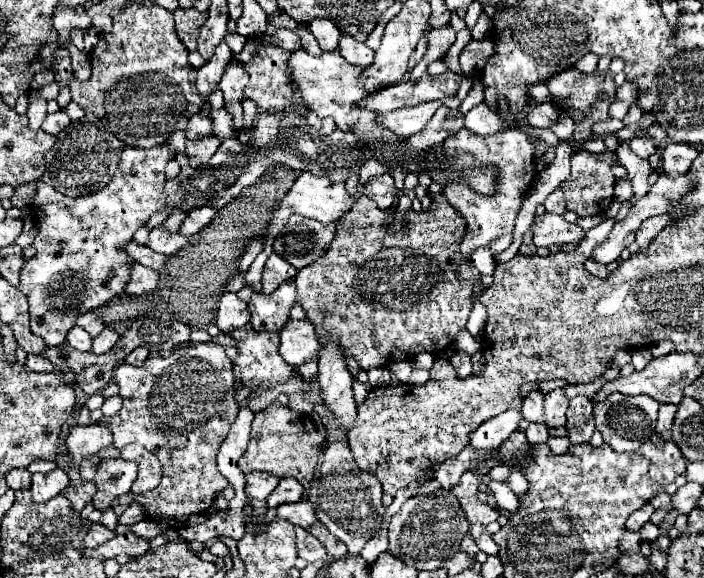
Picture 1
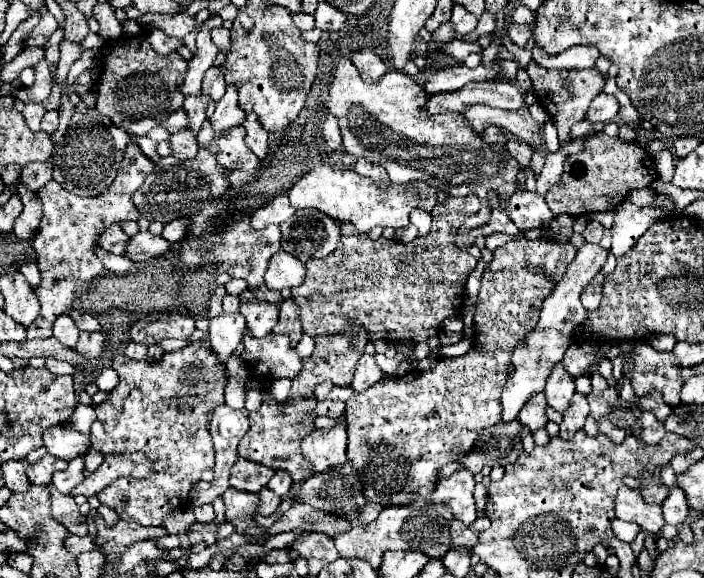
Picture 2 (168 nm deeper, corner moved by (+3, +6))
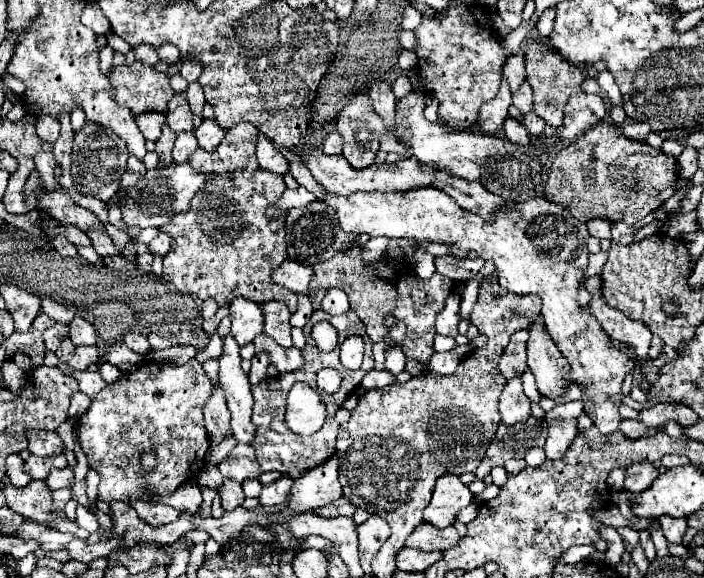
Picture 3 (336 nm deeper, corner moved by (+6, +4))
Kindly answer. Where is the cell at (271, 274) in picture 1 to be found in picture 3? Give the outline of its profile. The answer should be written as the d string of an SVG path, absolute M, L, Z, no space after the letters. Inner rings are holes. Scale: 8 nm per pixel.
M289 258L281 266L273 268L271 272L273 284L279 284L291 292L303 292L303 294L307 294L311 276L313 276L313 268L305 264L297 264L295 260L289 260Z

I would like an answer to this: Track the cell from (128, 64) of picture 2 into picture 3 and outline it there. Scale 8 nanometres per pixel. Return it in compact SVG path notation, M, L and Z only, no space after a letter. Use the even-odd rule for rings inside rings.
M139 60L133 64L115 66L109 74L109 80L113 100L117 100L117 104L129 106L133 116L151 110L165 112L169 100L173 98L167 72L157 72Z

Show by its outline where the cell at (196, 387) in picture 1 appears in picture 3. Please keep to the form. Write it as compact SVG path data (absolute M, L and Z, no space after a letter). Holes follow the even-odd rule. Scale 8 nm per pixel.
M195 358L183 366L173 362L147 362L137 372L127 372L103 388L77 422L77 436L89 458L89 466L101 474L97 500L121 500L125 504L143 500L157 504L143 488L153 496L171 496L181 484L193 480L205 466L205 454L209 450L203 406L213 388L215 382ZM153 450L157 454L157 466L145 472L141 468L141 456Z

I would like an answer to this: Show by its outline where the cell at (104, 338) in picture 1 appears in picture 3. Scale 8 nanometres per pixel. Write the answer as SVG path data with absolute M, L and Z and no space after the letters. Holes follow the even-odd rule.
M77 346L73 358L67 362L73 370L87 370L87 366L99 362L97 346Z

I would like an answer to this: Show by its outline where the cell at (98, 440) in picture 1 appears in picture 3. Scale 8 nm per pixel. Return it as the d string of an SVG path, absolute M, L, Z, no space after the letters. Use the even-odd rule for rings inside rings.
M31 430L27 432L29 436L29 452L35 456L53 456L63 452L63 440L59 438L57 432L37 432Z

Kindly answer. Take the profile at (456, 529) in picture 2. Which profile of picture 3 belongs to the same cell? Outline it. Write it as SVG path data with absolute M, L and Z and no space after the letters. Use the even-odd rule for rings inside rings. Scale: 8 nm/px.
M421 522L415 532L407 538L405 546L419 548L419 550L439 550L445 552L449 548L455 548L461 542L461 536L457 534L455 526L449 528L437 528L429 522Z

